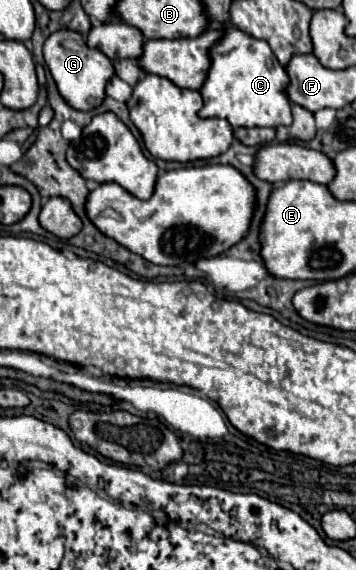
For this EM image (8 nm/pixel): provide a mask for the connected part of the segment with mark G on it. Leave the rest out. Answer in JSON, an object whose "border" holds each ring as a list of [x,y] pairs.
{"border":[[[59,30],[51,34],[43,46],[43,54],[49,66],[49,72],[59,88],[59,94],[63,96],[63,100],[67,100],[67,104],[71,104],[71,108],[93,110],[101,106],[105,98],[105,86],[115,74],[113,64],[105,54],[101,54],[99,50],[87,48],[87,44],[79,38],[79,34],[69,30]]]}

